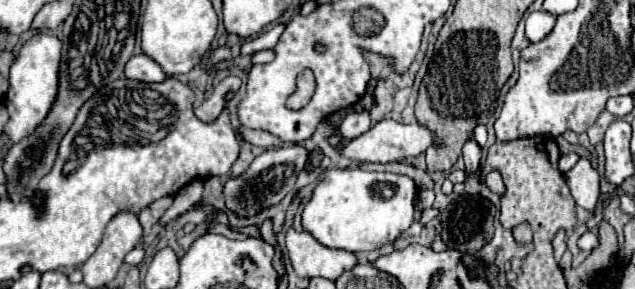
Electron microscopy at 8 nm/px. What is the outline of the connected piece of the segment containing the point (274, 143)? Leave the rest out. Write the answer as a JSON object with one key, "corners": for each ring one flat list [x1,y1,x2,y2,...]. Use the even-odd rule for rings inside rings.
{"corners":[[241,129,241,135,243,135,243,139,247,139,249,143,253,143,253,145,259,145,259,147,279,147,281,145,281,141,275,137,275,135,271,135,271,133,267,133,267,131,249,131,249,129]]}

